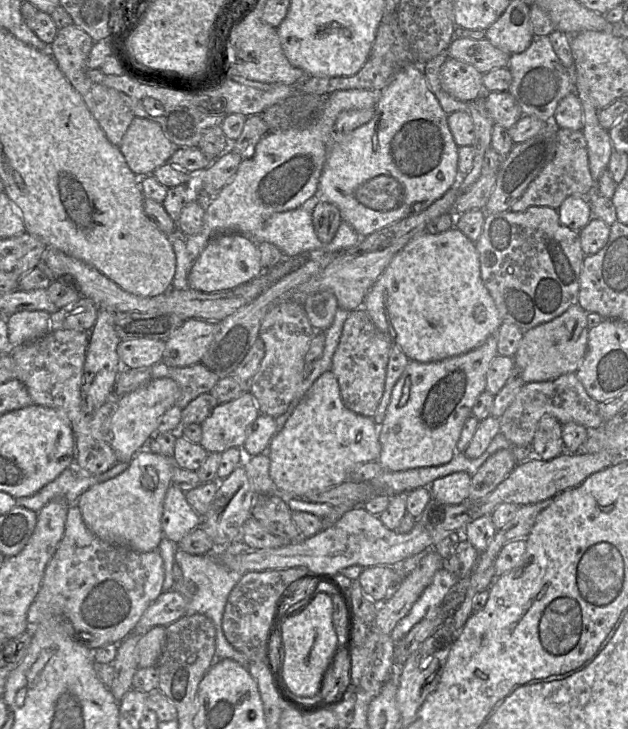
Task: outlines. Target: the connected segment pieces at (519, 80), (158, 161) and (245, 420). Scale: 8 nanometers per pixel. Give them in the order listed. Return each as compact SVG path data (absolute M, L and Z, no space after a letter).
M548 36L534 37L524 52L510 56L507 68L512 75L508 92L514 97L523 116L535 116L542 121L553 121L561 99L575 92L575 67L566 68L561 63L553 51Z
M134 117L119 149L130 170L140 179L168 163L179 147L165 136L158 123Z
M248 389L240 397L213 409L201 423L200 445L209 453L220 454L233 447L242 447L248 427L259 415L254 396Z

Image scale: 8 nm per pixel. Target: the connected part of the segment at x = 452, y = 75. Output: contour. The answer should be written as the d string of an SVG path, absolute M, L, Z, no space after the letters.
M450 57L440 70L443 90L463 102L472 102L485 92L482 79L483 74L474 66Z

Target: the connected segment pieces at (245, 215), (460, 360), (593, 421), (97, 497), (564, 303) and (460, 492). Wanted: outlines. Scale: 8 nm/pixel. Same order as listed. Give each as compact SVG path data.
M365 89L334 91L327 96L321 116L311 126L303 129L272 131L263 136L257 143L254 153L242 159L231 181L209 201L201 231L193 236L185 237L186 248L191 257L196 259L210 239L217 234L235 232L250 236L260 229L273 214L299 208L306 200L318 196L319 179L334 136L334 126L338 115L345 110L375 109L378 96L379 93Z
M490 336L482 345L462 355L441 361L421 363L410 360L392 390L390 404L379 426L381 452L378 462L383 471L405 471L448 463L456 453L456 445L472 407L485 391L486 374L490 363L498 355L497 336Z
M575 372L551 381L525 383L499 418L500 433L514 447L531 447L538 423L544 415L555 417L561 424L575 422L588 430L595 430L604 423L598 412L598 404L588 395Z
M140 450L129 467L107 481L97 483L78 498L84 523L99 539L133 551L145 553L158 549L163 538L161 519L167 489L172 485L175 463L171 457Z
M531 206L521 212L486 213L475 247L479 254L482 281L495 302L502 322L512 323L524 333L578 304L580 274L586 255L581 248L579 232L562 224L556 209Z
M455 472L434 480L430 486L431 498L450 505L458 505L468 499L471 475Z

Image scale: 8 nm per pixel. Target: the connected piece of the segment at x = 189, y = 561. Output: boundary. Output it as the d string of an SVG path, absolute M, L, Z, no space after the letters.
M179 547L175 551L175 562L182 569L182 578L174 582L170 591L179 592L187 599L185 615L203 614L212 620L216 628L215 660L229 658L248 669L250 660L227 640L222 627L228 596L243 574L219 563L213 555L190 554Z

